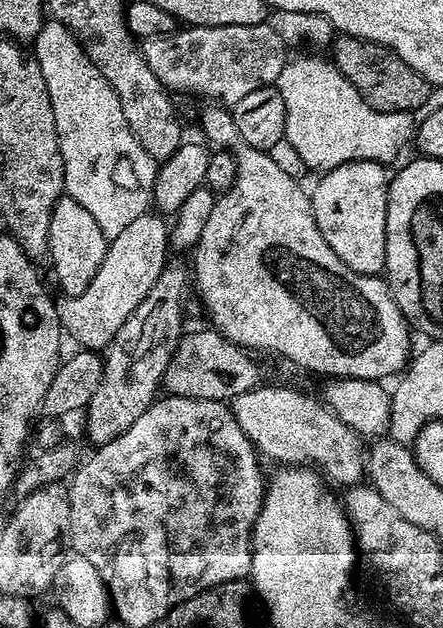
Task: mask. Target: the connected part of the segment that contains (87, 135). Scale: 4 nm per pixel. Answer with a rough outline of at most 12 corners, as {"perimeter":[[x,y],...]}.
{"perimeter":[[61,22],[35,58],[65,191],[114,237],[150,210],[159,163]]}

